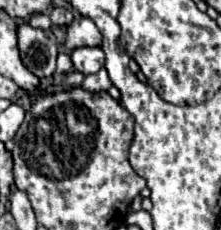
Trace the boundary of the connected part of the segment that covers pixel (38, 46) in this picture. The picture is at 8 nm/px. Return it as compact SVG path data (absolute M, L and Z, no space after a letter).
M22 24L18 28L18 48L24 66L32 74L38 78L50 78L54 74L58 46L48 32Z

